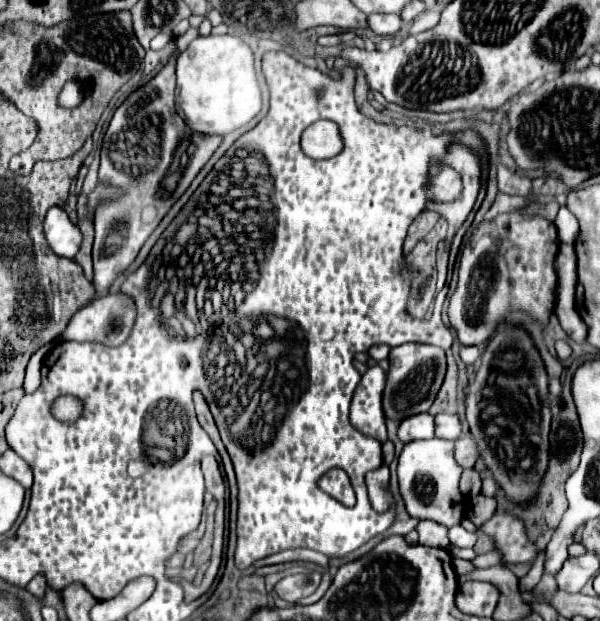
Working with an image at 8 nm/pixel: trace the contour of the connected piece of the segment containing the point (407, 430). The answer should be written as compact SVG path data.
M416 414L402 420L398 428L398 438L408 444L420 438L434 438L434 416L432 414Z

